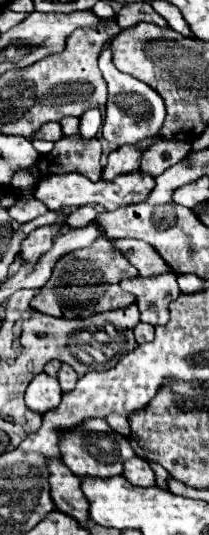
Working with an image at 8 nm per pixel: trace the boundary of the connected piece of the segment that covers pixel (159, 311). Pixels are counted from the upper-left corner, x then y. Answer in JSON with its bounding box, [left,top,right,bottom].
[121,272,181,326]

